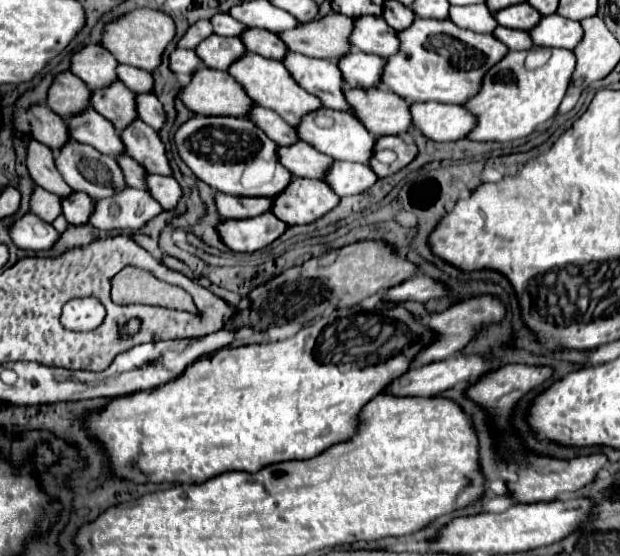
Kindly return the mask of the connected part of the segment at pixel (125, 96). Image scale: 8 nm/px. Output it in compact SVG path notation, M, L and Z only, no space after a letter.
M120 81L92 91L90 107L96 109L102 117L106 117L116 127L116 131L120 131L122 127L126 127L126 123L136 119L134 93Z

